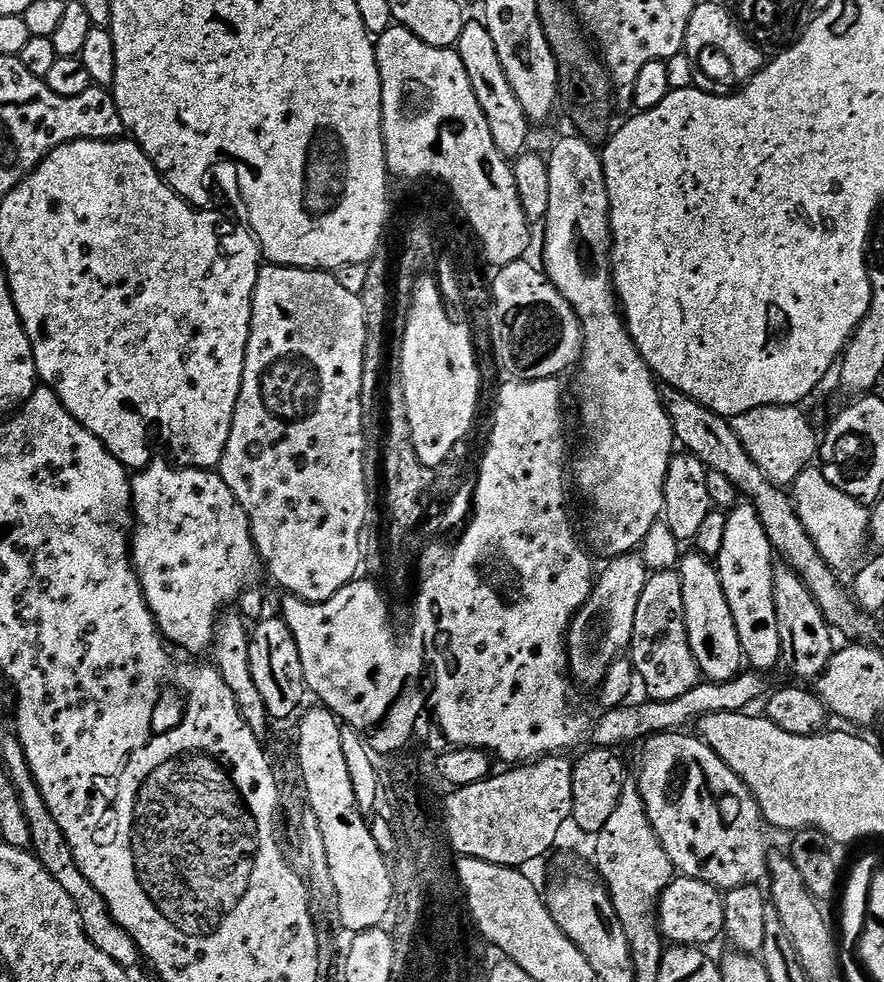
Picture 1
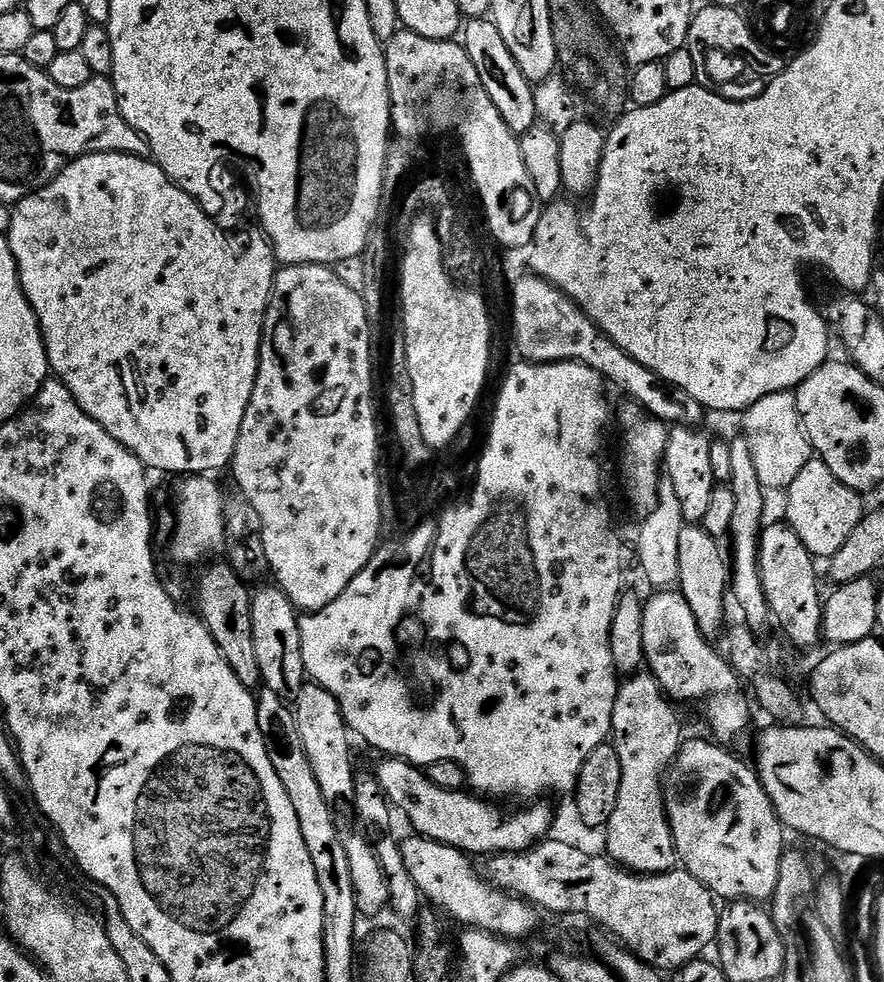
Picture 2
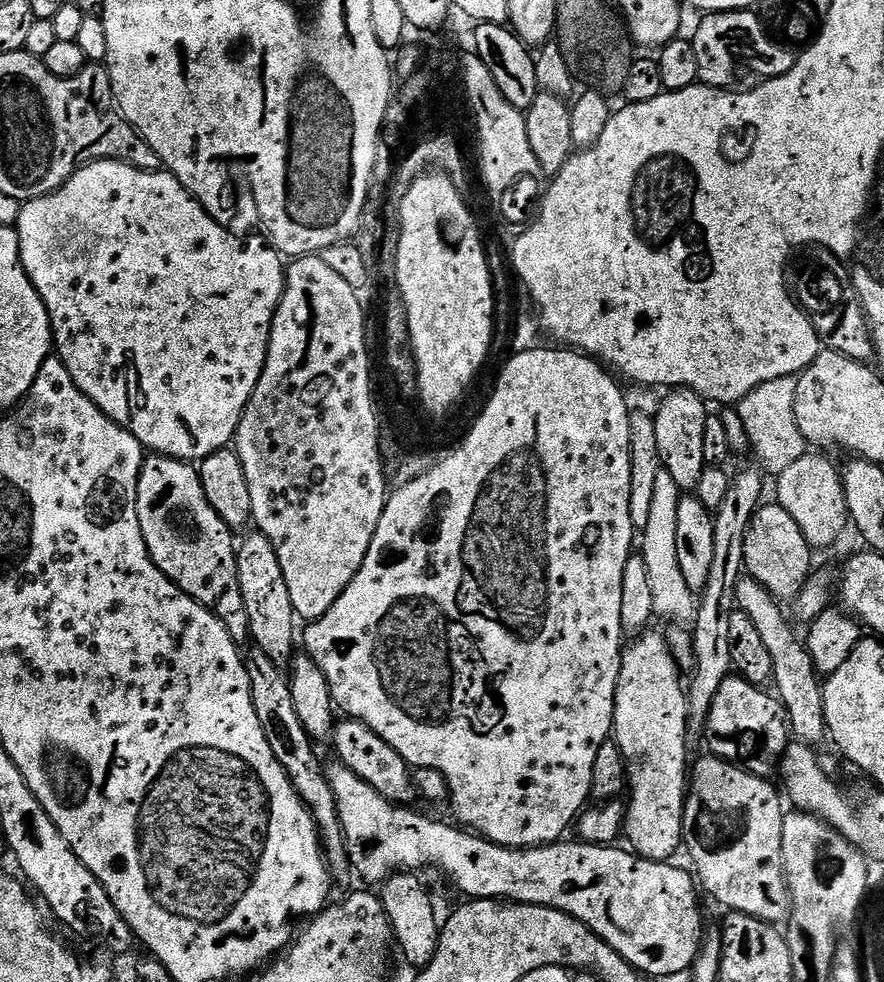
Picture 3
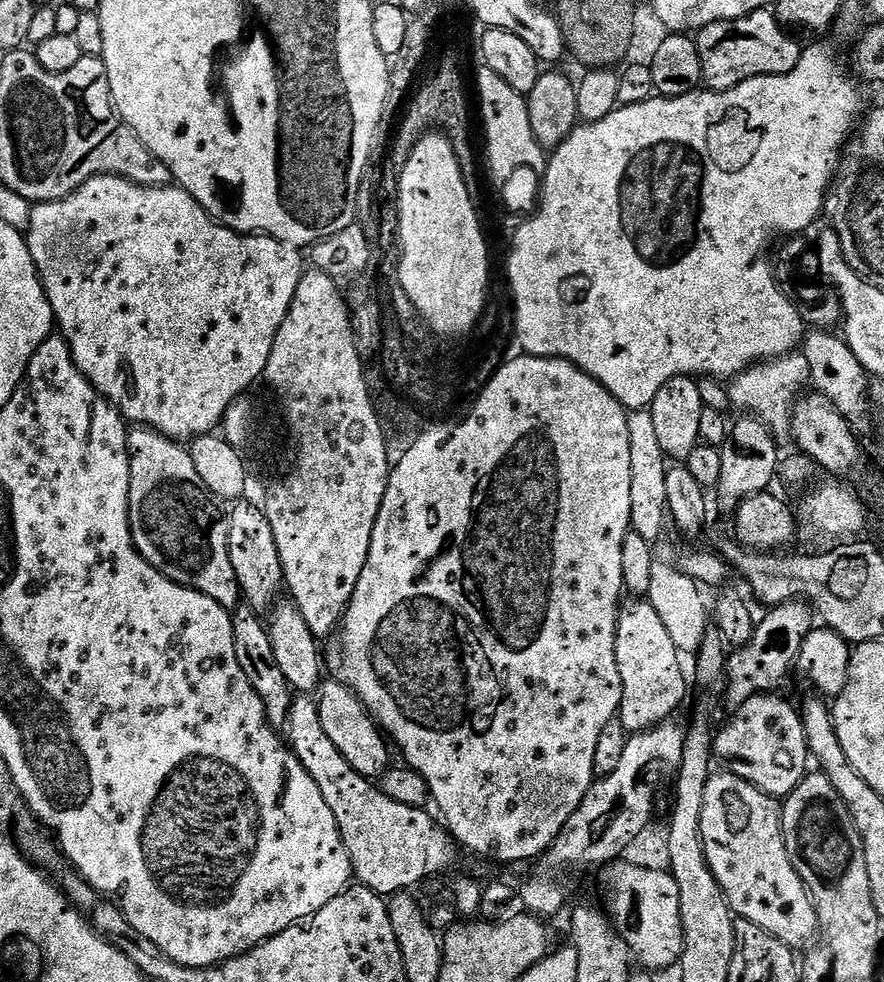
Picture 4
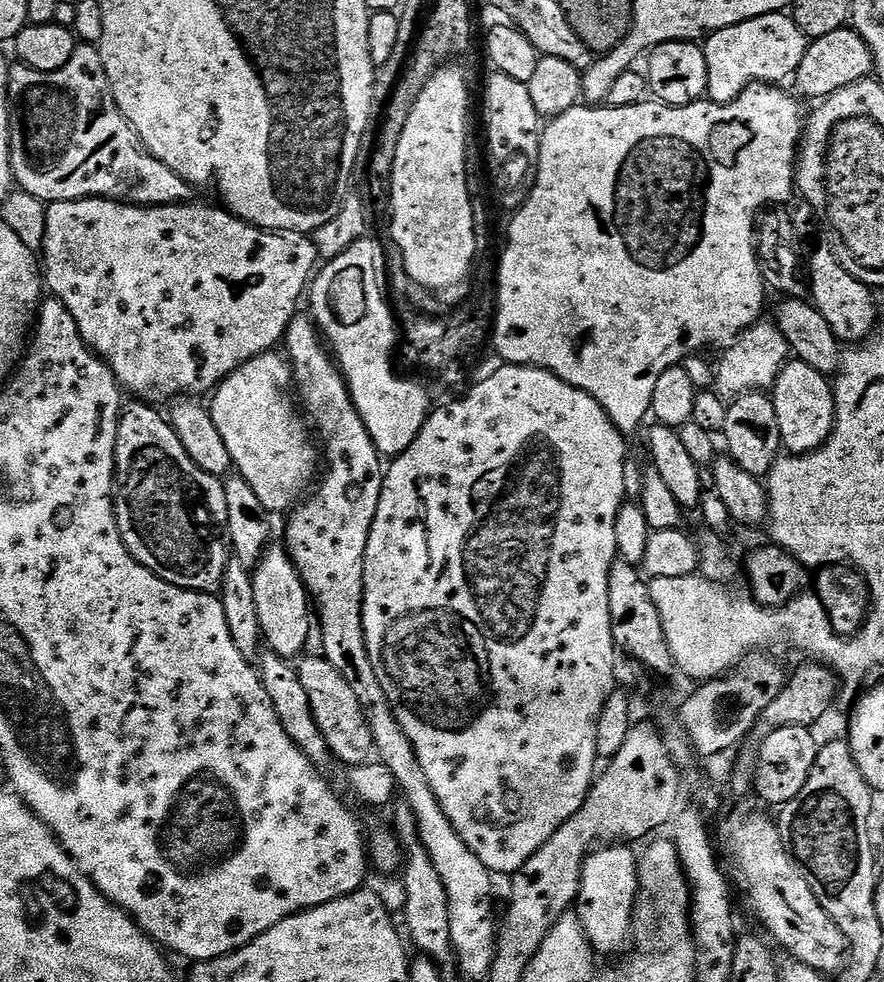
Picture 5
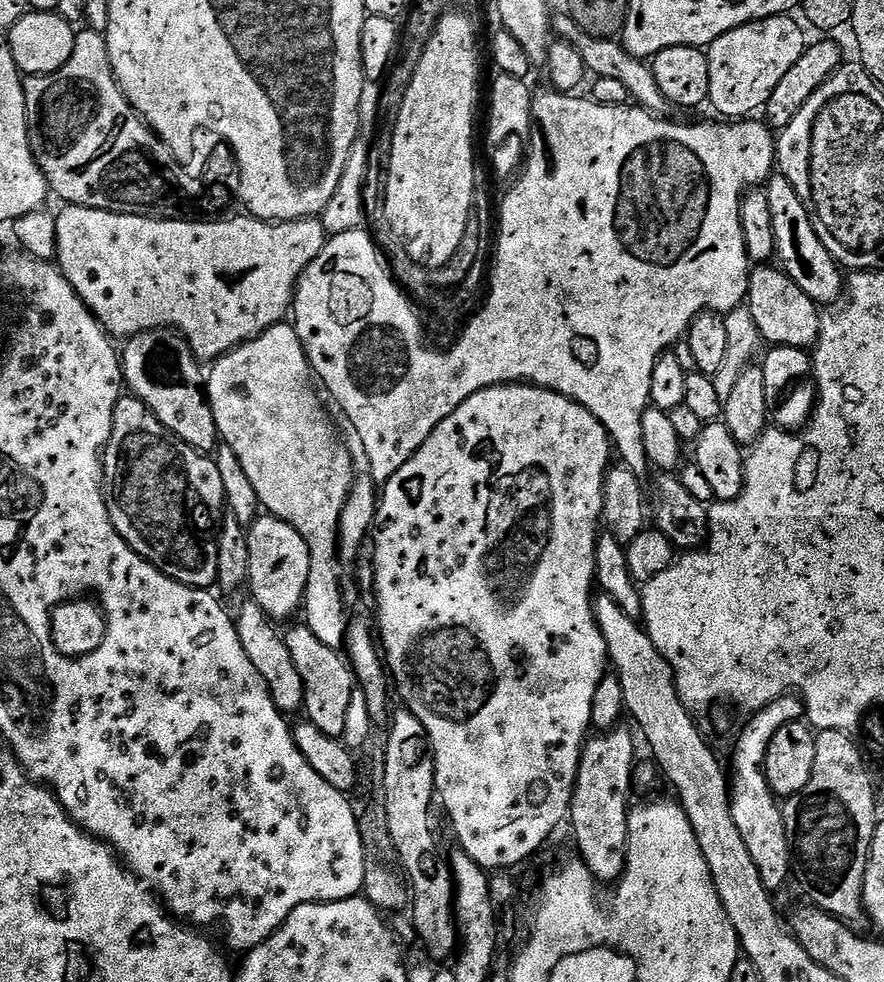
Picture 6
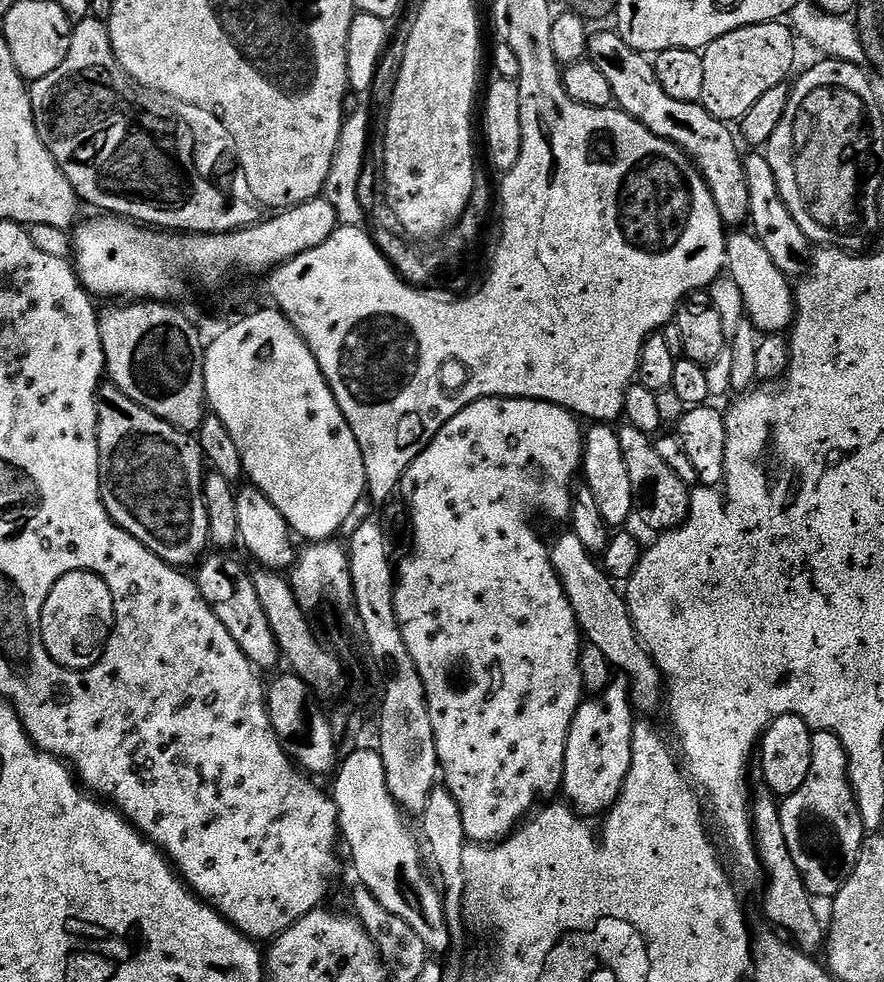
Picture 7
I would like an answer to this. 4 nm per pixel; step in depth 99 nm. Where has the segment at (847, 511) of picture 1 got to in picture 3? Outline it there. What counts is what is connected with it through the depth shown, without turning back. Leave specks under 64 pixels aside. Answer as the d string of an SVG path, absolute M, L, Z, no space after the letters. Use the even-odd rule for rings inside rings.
M805 454L775 477L774 500L784 507L786 514L790 514L794 522L800 524L806 542L812 545L813 549L820 550L820 548L830 547L843 534L844 524L846 525L846 509L841 469L832 468L831 462L824 457L827 455L816 455L820 456Z

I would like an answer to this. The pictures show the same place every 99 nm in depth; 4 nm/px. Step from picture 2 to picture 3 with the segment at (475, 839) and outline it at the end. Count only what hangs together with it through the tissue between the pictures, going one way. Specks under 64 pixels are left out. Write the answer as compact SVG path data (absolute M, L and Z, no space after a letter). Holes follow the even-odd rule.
M344 718L341 721L341 724L339 721L333 727L330 737L330 744L336 747L336 752L340 755L337 756L339 763L354 770L354 774L358 778L362 778L362 782L366 782L366 786L378 790L378 794L382 794L382 798L401 806L411 805L413 803L411 800L414 800L412 772L407 762L398 754L398 750L394 750L386 742L382 742L382 738L378 738L378 734L374 734L360 720Z

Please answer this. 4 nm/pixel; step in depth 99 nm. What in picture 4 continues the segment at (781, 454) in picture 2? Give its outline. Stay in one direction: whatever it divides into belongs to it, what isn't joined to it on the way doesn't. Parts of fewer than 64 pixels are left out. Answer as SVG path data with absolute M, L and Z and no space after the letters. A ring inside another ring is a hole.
M799 351L788 353L777 360L761 361L735 377L728 386L733 409L761 420L777 441L787 441L792 433L792 409L802 384L810 379L808 360Z

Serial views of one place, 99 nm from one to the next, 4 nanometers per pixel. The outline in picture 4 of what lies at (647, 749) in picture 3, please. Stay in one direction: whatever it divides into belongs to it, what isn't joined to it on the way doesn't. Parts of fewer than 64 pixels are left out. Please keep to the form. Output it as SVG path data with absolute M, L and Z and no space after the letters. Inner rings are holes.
M629 597L617 611L615 654L618 674L622 674L622 702L618 721L629 733L656 728L665 720L673 719L680 708L688 684L684 681L684 668L680 665L682 653L674 646L662 618L644 598Z

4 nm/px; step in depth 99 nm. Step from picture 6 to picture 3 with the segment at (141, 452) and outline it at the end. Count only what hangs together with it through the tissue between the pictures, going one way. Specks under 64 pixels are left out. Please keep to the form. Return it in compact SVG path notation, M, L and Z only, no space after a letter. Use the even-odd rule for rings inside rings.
M149 455L144 461L138 478L138 522L142 525L142 538L148 547L153 562L166 574L166 578L178 585L194 602L210 610L222 622L237 646L247 645L250 640L250 618L242 600L242 589L238 580L237 545L233 542L233 529L206 502L206 490L202 490L200 473L191 463L174 460L169 456Z

